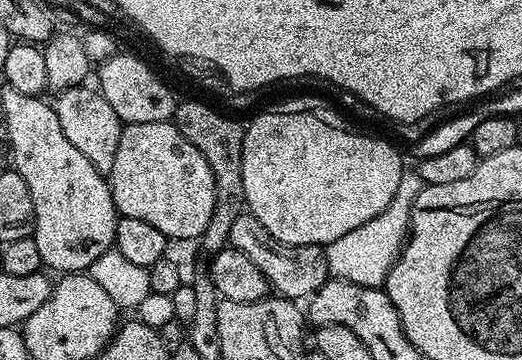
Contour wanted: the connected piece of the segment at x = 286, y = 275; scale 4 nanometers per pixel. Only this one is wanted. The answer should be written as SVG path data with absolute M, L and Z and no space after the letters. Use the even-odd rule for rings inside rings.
M245 210L230 226L228 244L237 248L262 274L268 279L268 287L277 296L283 296L297 302L313 296L330 278L328 263L324 248L319 244L283 244L254 218L251 212ZM304 296L304 297L303 297Z

